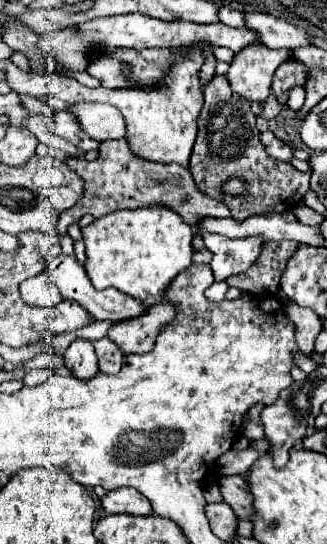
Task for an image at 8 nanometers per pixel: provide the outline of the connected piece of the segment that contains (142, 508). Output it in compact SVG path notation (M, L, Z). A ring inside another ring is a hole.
M134 488L108 490L106 496L100 498L100 504L106 514L136 514L136 516L152 514L150 502Z

